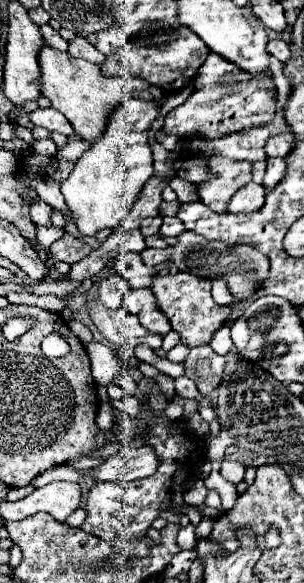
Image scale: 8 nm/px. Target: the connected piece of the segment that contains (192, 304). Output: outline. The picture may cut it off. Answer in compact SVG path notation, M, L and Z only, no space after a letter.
M178 272L178 274L166 274L166 276L156 276L152 280L150 290L156 296L156 306L168 316L168 322L172 330L176 330L182 338L182 344L188 348L208 344L218 328L222 328L228 320L228 310L224 306L218 306L212 300L212 282L210 280L200 280L194 274L188 272Z

